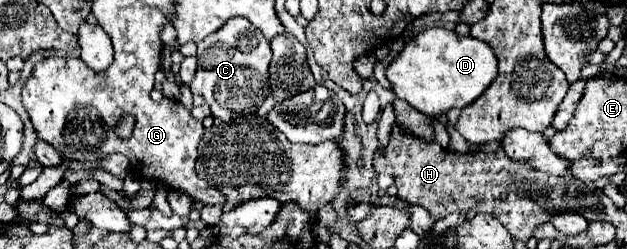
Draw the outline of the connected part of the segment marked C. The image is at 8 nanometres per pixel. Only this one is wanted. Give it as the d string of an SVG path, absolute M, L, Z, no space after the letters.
M233 17L219 31L205 37L197 47L197 75L189 85L193 95L201 95L211 107L213 115L223 121L231 119L233 115L241 117L257 113L257 109L263 105L263 99L271 95L271 47L261 31L253 27L247 19Z

